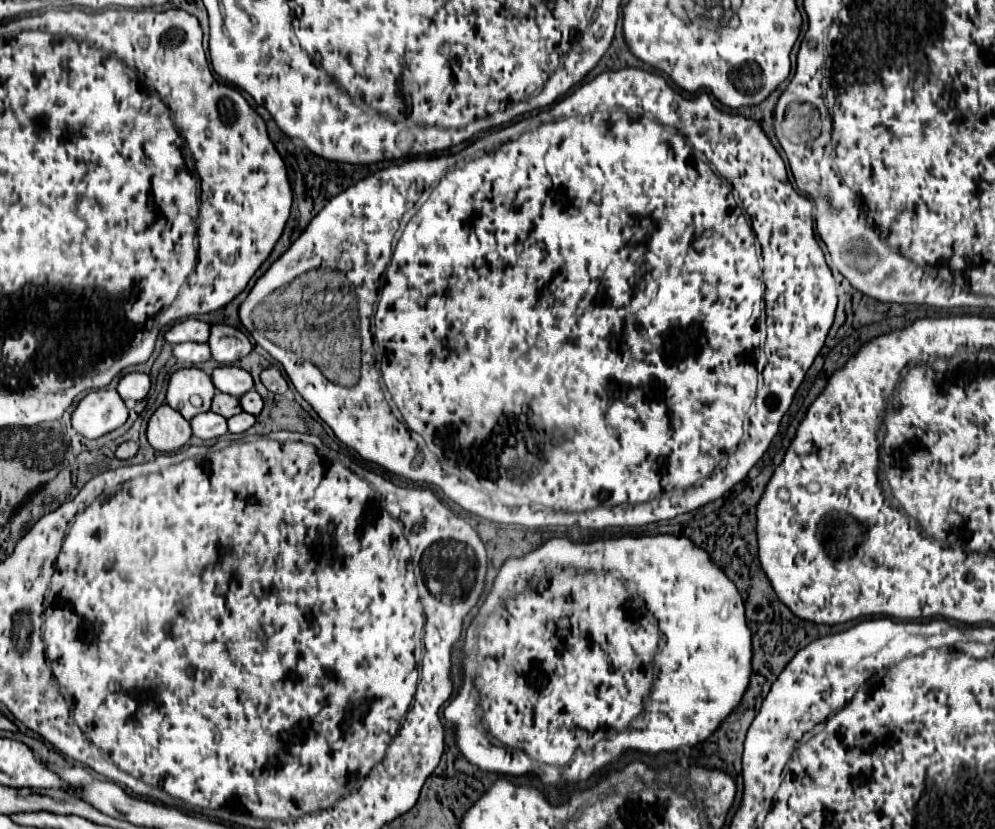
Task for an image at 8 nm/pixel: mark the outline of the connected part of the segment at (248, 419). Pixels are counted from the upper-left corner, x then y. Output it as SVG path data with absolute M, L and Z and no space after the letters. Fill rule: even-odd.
M239 413L239 415L233 415L227 425L229 425L229 433L243 433L249 427L253 427L253 423L255 423L255 415Z

